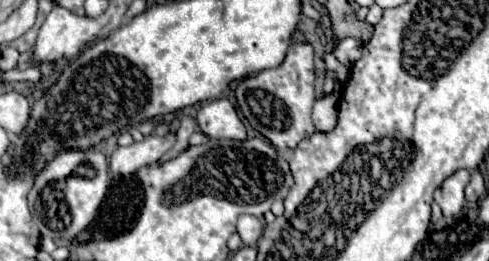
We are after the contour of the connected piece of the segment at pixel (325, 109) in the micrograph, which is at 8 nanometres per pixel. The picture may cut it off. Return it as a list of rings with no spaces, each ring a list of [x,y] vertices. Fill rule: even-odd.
[[[327,94],[319,98],[313,106],[313,124],[319,132],[329,132],[337,124],[337,104],[339,96],[337,94]]]

